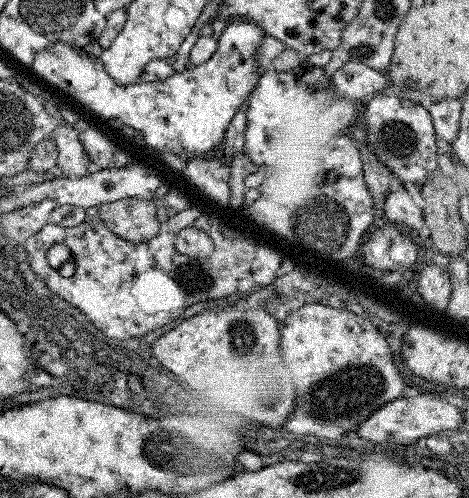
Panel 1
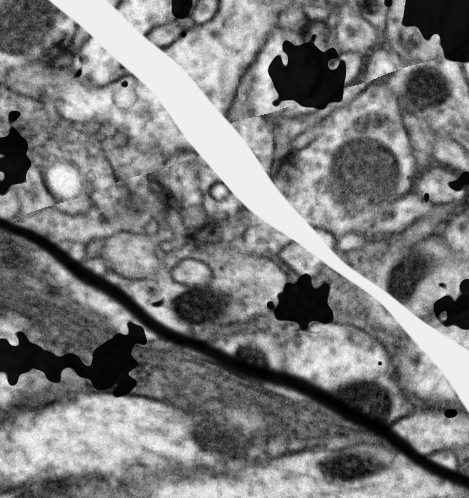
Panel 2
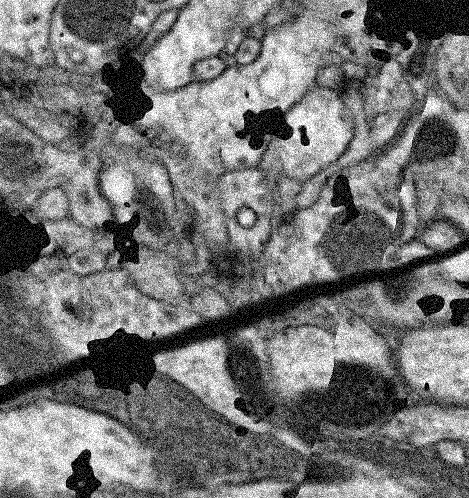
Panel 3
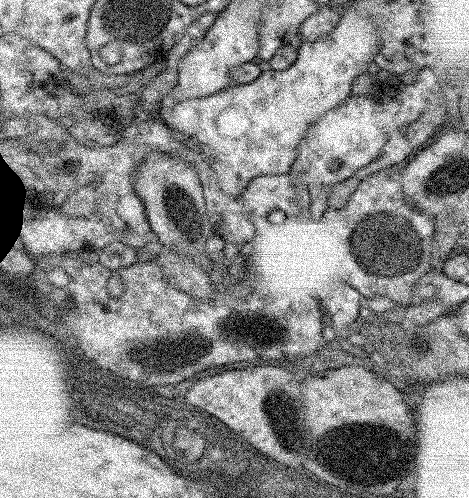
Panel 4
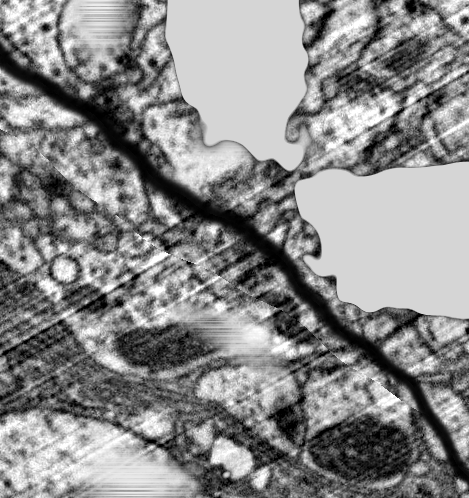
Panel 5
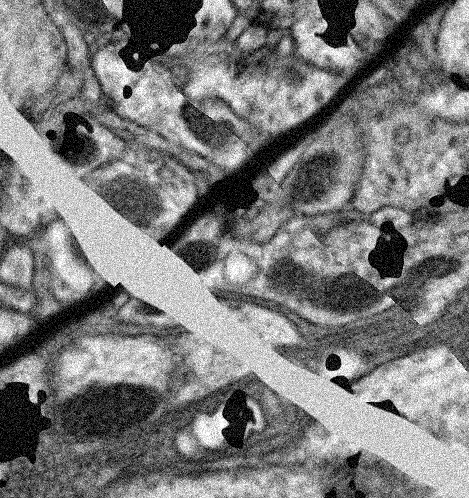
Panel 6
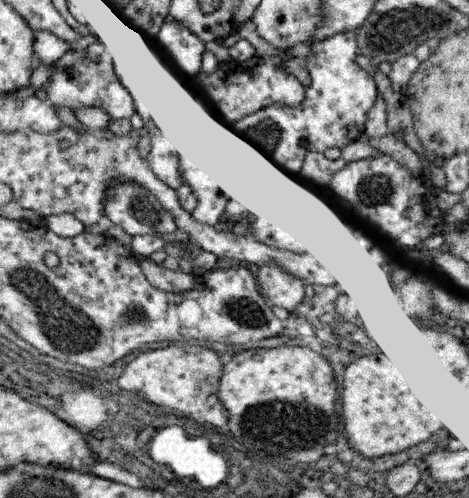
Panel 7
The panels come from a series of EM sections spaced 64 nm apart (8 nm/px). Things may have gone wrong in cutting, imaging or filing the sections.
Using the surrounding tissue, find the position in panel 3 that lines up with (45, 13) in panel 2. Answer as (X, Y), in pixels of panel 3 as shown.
(123, 6)

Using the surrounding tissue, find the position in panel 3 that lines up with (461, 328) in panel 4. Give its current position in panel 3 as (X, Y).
(435, 269)

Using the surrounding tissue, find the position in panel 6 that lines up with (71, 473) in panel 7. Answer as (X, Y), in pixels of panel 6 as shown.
(328, 461)

